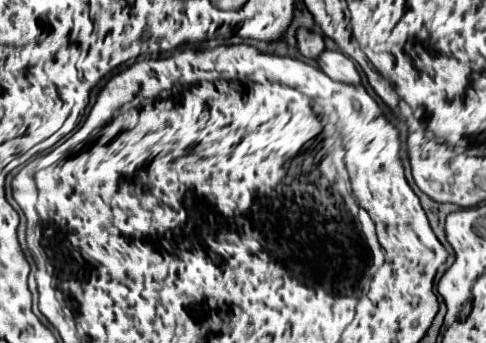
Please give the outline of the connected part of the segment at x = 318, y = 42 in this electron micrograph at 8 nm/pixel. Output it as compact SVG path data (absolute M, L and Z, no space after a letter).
M297 29L295 31L295 39L297 39L297 47L301 51L301 55L315 59L323 49L325 49L325 41L319 33L309 31L309 29Z

